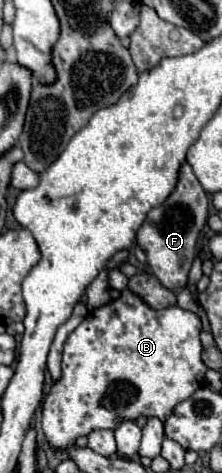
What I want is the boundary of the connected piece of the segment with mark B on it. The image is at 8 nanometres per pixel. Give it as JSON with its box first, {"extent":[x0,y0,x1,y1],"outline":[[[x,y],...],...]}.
{"extent":[42,289,206,451],"outline":[[[128,289],[122,291],[122,297],[116,299],[116,301],[110,301],[94,311],[90,311],[86,315],[86,319],[68,335],[66,343],[64,343],[64,355],[62,355],[62,377],[52,385],[50,393],[46,395],[44,403],[42,403],[42,431],[46,435],[46,441],[50,443],[50,447],[54,451],[66,451],[70,445],[74,445],[74,441],[80,437],[80,435],[88,435],[90,431],[94,429],[116,429],[118,423],[122,421],[128,421],[128,419],[136,419],[140,415],[144,417],[158,417],[160,421],[166,421],[166,417],[172,413],[174,405],[178,405],[180,401],[184,401],[186,397],[190,397],[196,389],[200,389],[204,385],[204,373],[206,373],[206,365],[202,363],[202,345],[200,345],[200,329],[202,329],[202,323],[200,319],[192,313],[192,311],[184,311],[180,307],[168,307],[168,309],[150,309],[140,297],[136,297],[134,293],[130,293]]]}

